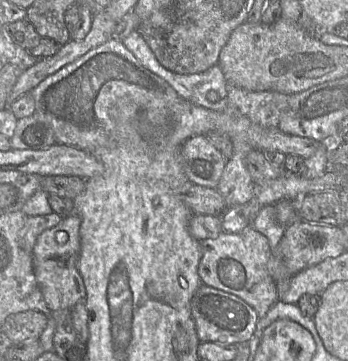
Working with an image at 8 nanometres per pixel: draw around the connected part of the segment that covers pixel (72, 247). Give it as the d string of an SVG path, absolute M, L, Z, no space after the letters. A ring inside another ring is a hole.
M73 212L64 217L56 226L43 231L38 236L33 248L35 277L50 311L72 310L79 301L84 300L86 295L85 284L77 268L80 254L80 225L80 216ZM58 231L65 231L68 234L68 240L65 244L59 244L56 241L56 233Z

